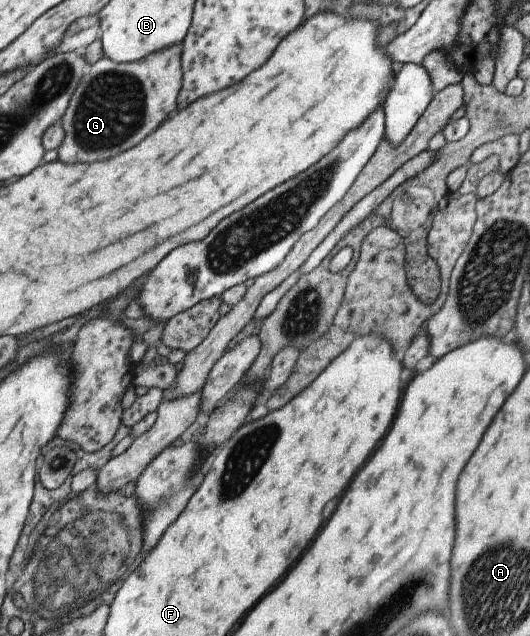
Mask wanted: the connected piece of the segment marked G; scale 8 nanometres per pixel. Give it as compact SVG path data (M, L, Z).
M182 42L133 62L115 62L104 56L88 66L62 116L61 122L65 136L58 146L59 160L65 164L77 164L77 162L87 164L87 162L97 162L97 160L109 160L133 148L135 144L139 144L177 108L177 96L181 90L182 76Z

